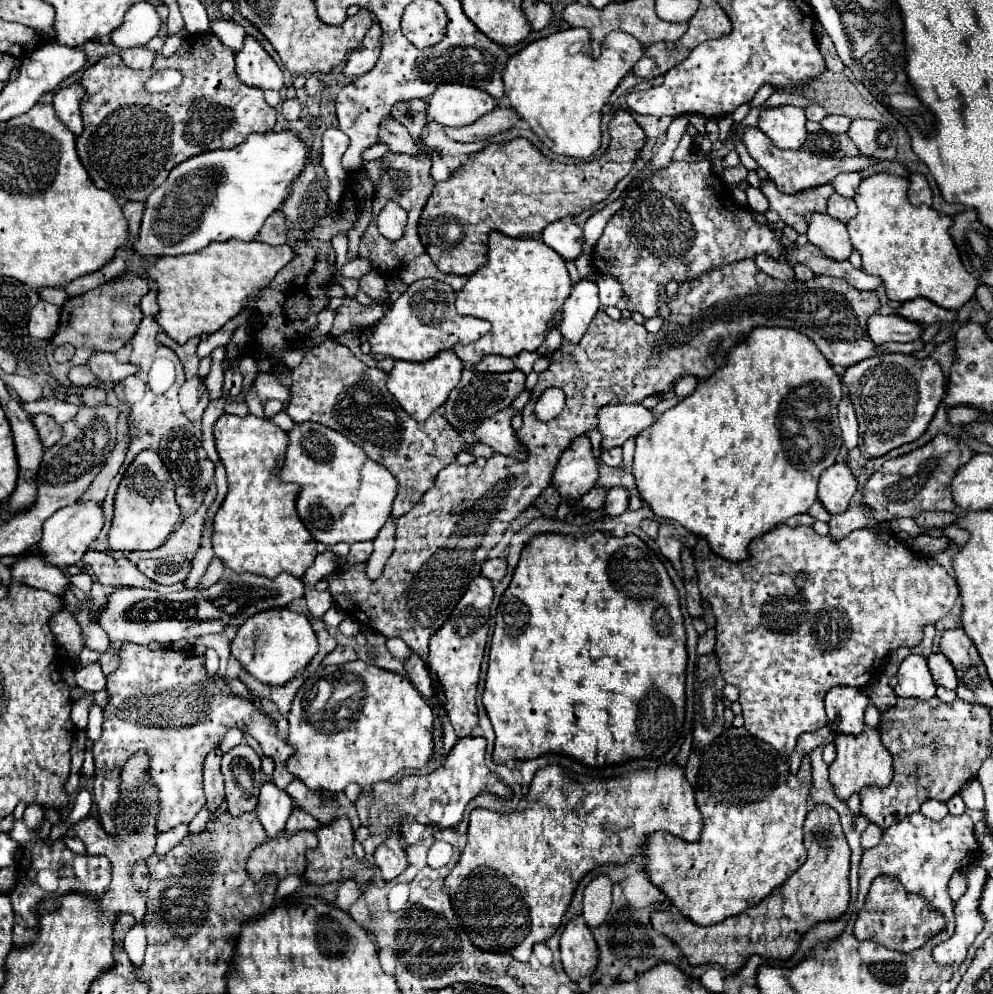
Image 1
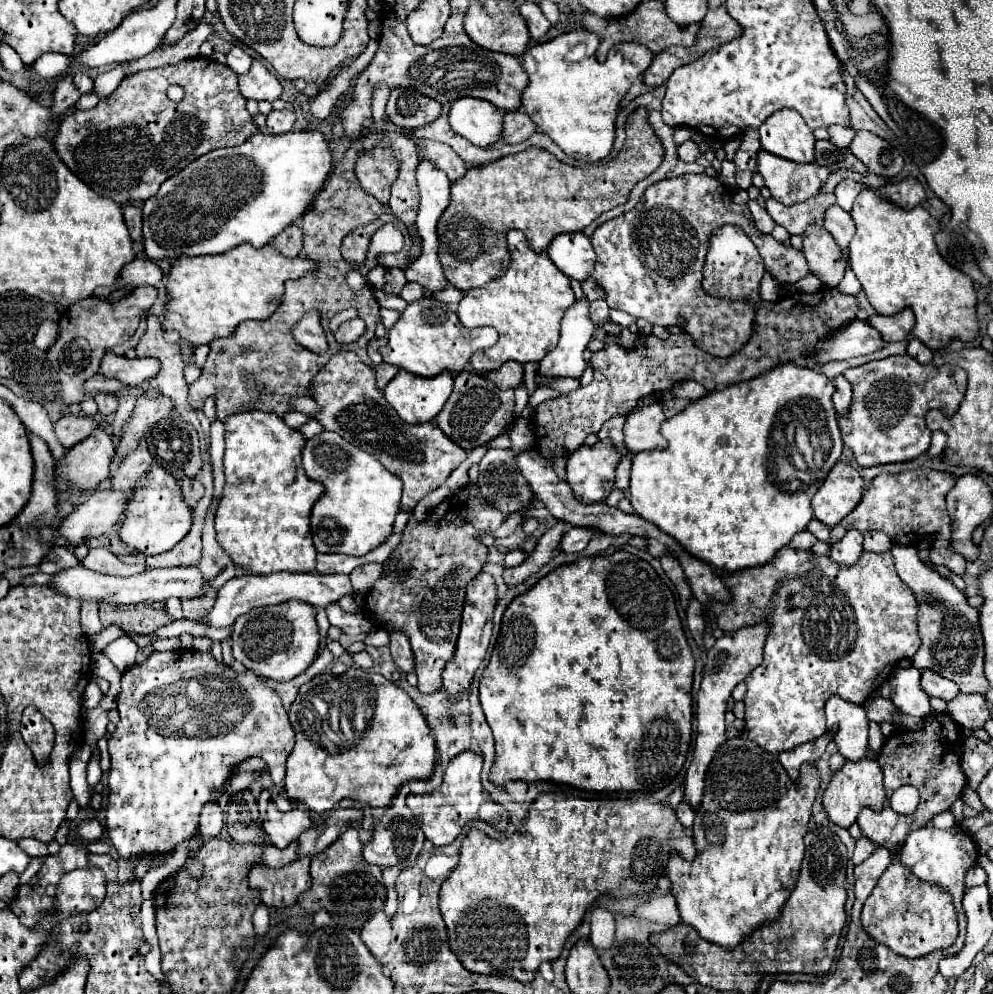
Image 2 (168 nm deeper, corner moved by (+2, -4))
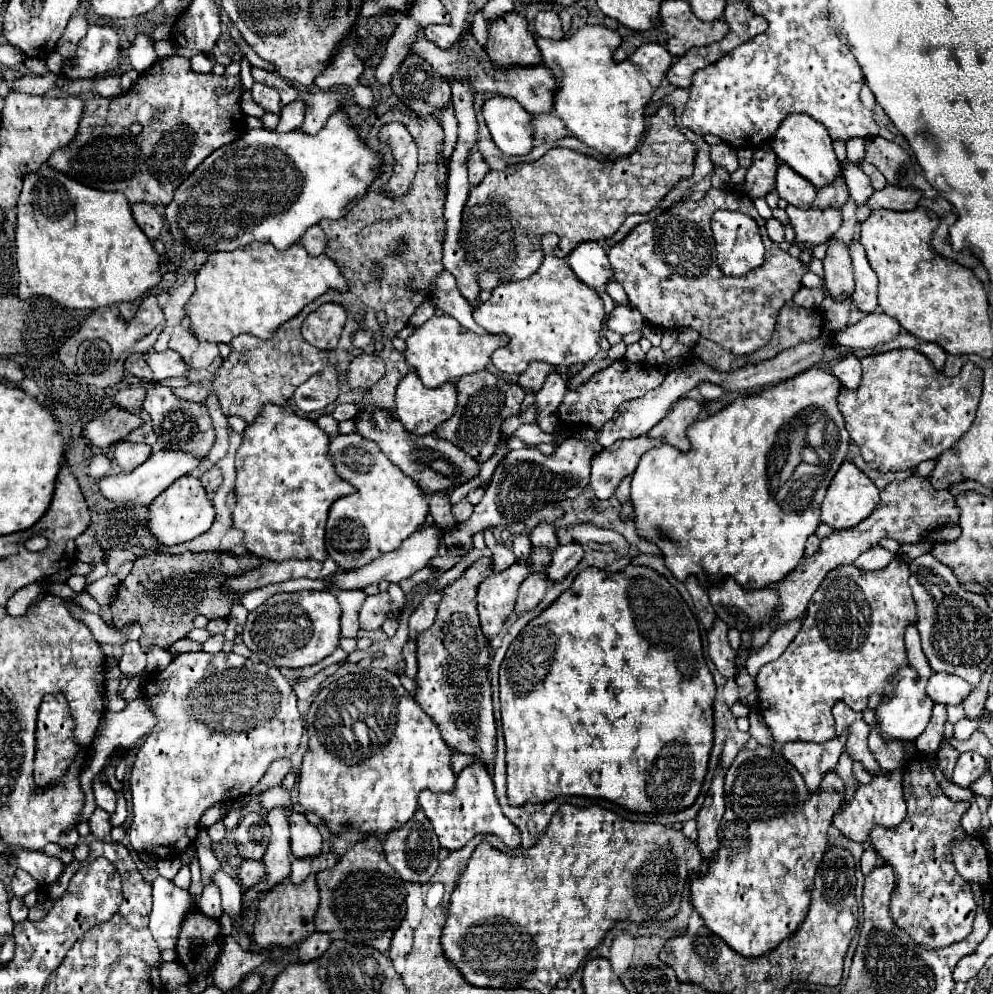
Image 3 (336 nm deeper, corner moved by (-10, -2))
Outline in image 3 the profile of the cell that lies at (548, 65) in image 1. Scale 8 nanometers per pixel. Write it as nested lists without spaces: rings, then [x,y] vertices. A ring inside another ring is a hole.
[[[583,26],[573,36],[567,36],[563,40],[549,40],[549,38],[537,38],[537,46],[543,56],[545,66],[559,66],[559,80],[553,100],[553,112],[565,122],[569,132],[587,144],[589,148],[597,150],[599,154],[607,158],[621,158],[635,152],[637,142],[641,140],[645,132],[645,104],[661,84],[665,72],[669,70],[673,56],[661,46],[661,44],[643,44],[639,46],[625,62],[617,64],[613,62],[613,52],[621,44],[621,36],[615,30],[609,30],[605,26]]]

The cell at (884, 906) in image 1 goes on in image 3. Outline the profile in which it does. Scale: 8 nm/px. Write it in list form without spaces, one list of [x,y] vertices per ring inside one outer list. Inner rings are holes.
[[[915,754],[903,766],[903,794],[907,816],[897,828],[873,828],[871,842],[877,854],[893,866],[895,890],[889,912],[897,928],[903,928],[917,944],[935,950],[969,936],[975,918],[975,900],[969,884],[957,874],[949,858],[949,842],[961,838],[961,816],[969,802],[953,802],[941,790],[933,774],[931,758]]]

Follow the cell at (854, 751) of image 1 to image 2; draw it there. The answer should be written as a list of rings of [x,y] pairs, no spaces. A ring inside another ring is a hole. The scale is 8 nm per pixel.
[[[865,756],[865,760],[861,760],[861,762],[847,762],[841,770],[837,770],[833,774],[833,780],[829,782],[825,794],[823,794],[823,808],[829,816],[829,820],[841,828],[849,828],[851,824],[855,824],[857,814],[863,808],[871,808],[871,810],[881,812],[883,802],[885,802],[883,772],[881,772],[879,764],[869,756]]]

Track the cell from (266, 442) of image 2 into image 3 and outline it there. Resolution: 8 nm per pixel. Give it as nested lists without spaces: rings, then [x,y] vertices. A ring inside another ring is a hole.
[[[265,404],[257,420],[245,428],[241,446],[235,456],[237,504],[233,508],[233,526],[245,534],[243,544],[251,554],[273,562],[283,562],[291,558],[297,560],[327,558],[325,552],[327,512],[337,498],[355,492],[355,488],[349,482],[337,476],[327,446],[329,434],[323,432],[313,420],[297,416],[291,408],[281,408],[273,404]]]

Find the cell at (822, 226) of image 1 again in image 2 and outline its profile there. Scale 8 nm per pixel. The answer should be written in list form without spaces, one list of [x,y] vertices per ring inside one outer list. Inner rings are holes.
[[[809,226],[803,234],[803,254],[809,270],[821,280],[821,284],[825,288],[837,288],[847,264],[837,242],[833,242],[833,236],[825,228]]]

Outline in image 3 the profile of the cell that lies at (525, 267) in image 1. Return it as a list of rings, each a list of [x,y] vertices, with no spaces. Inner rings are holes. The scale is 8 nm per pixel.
[[[543,244],[545,250],[545,258],[541,268],[529,276],[527,280],[519,280],[519,282],[503,282],[499,284],[493,292],[491,298],[487,302],[481,302],[475,306],[473,310],[473,318],[475,322],[485,328],[487,332],[495,332],[495,334],[507,334],[509,336],[509,344],[505,348],[499,348],[497,352],[493,352],[491,362],[499,372],[507,372],[507,374],[521,374],[529,362],[533,360],[541,360],[547,362],[551,366],[571,366],[571,364],[589,364],[595,354],[599,352],[599,334],[603,328],[603,302],[597,296],[597,292],[593,288],[589,288],[587,284],[581,284],[581,280],[577,280],[577,276],[573,276],[573,270],[569,268],[569,264],[563,258],[553,256],[553,246],[551,244]]]

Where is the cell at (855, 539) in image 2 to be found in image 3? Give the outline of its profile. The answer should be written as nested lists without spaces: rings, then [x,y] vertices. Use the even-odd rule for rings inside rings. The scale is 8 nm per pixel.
[[[877,544],[877,546],[869,548],[865,554],[861,554],[853,564],[855,564],[859,570],[877,570],[877,568],[885,568],[893,556],[895,556],[895,554],[891,554],[889,550],[885,550],[885,548],[881,548],[881,546]]]

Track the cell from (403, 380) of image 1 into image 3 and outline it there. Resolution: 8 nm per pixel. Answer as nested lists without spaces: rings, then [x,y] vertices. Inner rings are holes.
[[[415,372],[407,374],[397,386],[397,418],[413,434],[431,434],[441,422],[453,416],[455,406],[457,406],[457,390],[453,382],[445,382],[437,388],[427,388],[419,382],[413,382],[413,376]]]

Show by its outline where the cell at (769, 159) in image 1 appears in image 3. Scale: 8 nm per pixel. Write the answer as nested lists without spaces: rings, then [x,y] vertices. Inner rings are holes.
[[[783,162],[777,168],[777,192],[783,200],[787,200],[789,204],[803,208],[803,210],[813,206],[813,200],[817,196],[817,188],[813,188],[813,184],[809,184],[809,180],[805,180],[801,174],[793,172]]]

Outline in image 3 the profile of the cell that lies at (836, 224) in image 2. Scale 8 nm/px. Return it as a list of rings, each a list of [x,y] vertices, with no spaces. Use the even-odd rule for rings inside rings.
[[[851,240],[849,250],[853,258],[853,270],[855,270],[853,304],[857,304],[859,310],[863,312],[873,312],[877,308],[877,274],[873,272],[865,256],[865,248],[859,240]]]

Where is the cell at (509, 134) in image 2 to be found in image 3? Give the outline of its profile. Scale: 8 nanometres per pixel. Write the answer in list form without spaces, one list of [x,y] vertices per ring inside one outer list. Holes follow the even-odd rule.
[[[537,114],[533,116],[533,138],[535,144],[543,144],[543,142],[555,142],[563,136],[567,136],[569,130],[565,128],[565,124],[553,114]]]

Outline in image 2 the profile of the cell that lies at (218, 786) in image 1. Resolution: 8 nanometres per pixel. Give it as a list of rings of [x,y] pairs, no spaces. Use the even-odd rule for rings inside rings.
[[[215,802],[205,804],[203,812],[201,812],[201,818],[199,818],[199,832],[205,838],[215,838],[215,836],[221,834],[223,824],[225,824],[225,818],[223,818],[221,806],[215,804]]]

